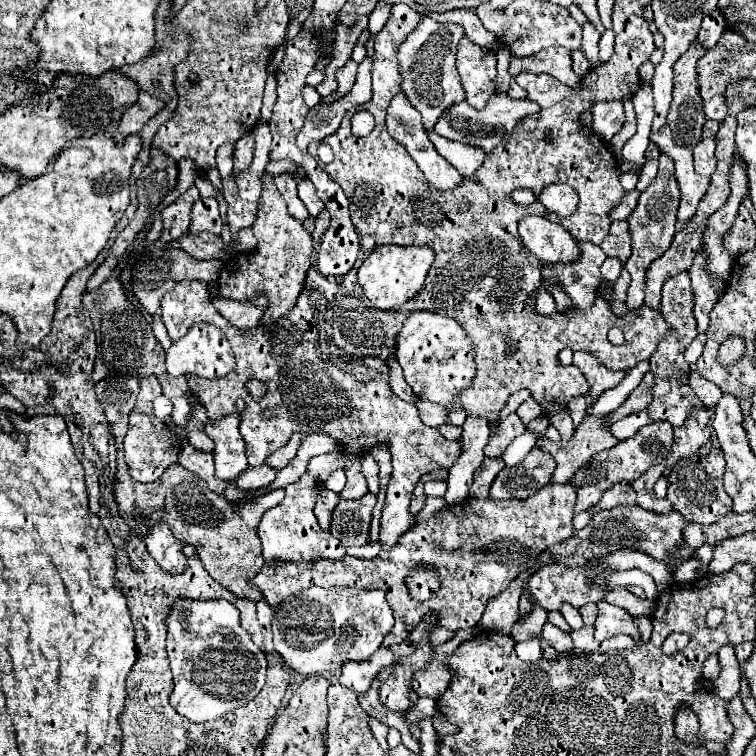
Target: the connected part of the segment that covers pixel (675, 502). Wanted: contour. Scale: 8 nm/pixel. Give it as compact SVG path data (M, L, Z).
M713 447L707 457L679 459L667 479L669 483L667 499L671 501L673 509L679 511L689 523L711 525L719 521L719 517L731 513L731 505L733 505L731 497L723 489L723 473L725 473L725 459L719 447Z

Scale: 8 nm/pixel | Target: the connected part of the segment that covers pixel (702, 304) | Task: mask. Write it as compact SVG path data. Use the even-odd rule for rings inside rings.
M703 249L699 252L694 257L688 273L691 275L691 285L693 285L693 295L695 295L697 331L705 333L709 327L709 313L711 313L713 305L719 301L721 293L725 291L725 283L723 283L723 287L719 287L719 283L715 283L715 279L709 277L707 267L705 267L706 252Z

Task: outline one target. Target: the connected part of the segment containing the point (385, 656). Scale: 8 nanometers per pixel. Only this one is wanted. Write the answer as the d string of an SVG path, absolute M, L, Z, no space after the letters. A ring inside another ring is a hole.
M381 647L375 655L371 655L365 661L359 661L359 663L347 661L343 665L343 669L341 669L339 683L341 685L347 685L355 693L367 693L369 691L369 685L377 677L377 673L383 667L391 667L393 659L395 659L393 653L389 649L385 649L385 647Z

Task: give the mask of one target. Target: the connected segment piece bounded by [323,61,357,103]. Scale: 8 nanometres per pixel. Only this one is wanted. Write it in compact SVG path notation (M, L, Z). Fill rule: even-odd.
M349 61L345 67L341 67L341 69L335 73L338 83L337 91L335 91L333 95L325 97L325 99L323 99L323 103L331 103L331 101L335 101L335 99L345 97L345 95L351 91L354 85L355 73L357 73L357 65L355 65L353 61Z

